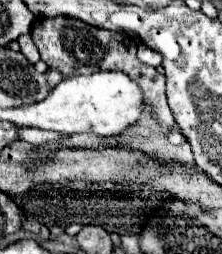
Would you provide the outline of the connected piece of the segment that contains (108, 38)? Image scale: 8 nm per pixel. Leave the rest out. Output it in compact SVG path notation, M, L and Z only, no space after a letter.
M36 18L32 24L32 40L36 44L36 48L40 50L42 60L54 70L60 70L64 76L74 76L74 74L94 74L98 70L118 70L124 72L128 76L132 76L132 80L136 80L140 84L140 88L144 90L144 98L146 104L152 108L154 116L160 120L162 126L172 128L174 116L166 104L166 78L162 74L156 72L156 68L142 64L136 58L136 42L132 38L128 38L126 34L120 32L108 32L90 24L84 24L82 20L74 20L74 18Z

